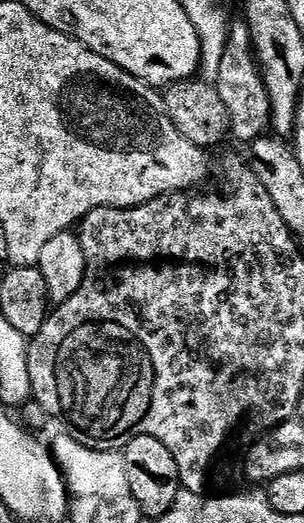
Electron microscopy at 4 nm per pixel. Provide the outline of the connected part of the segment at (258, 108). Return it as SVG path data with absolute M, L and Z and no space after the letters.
M243 21L233 22L229 26L226 49L222 53L222 65L218 65L218 73L214 76L214 86L222 97L222 105L226 105L228 126L233 140L236 138L244 145L250 145L253 140L261 138L271 128L270 93L264 84L260 64L256 62L248 24Z

